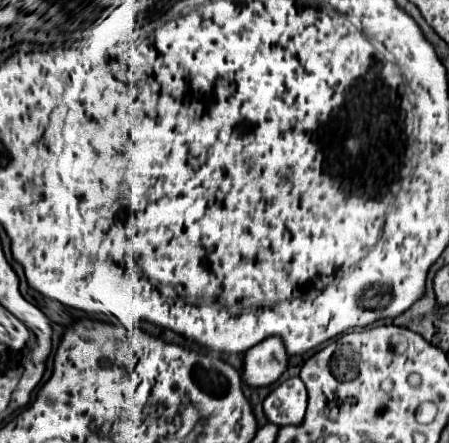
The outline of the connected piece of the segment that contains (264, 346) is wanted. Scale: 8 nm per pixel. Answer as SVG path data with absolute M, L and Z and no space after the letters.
M268 337L246 353L242 379L250 387L272 385L288 369L288 359L284 341L280 337Z

